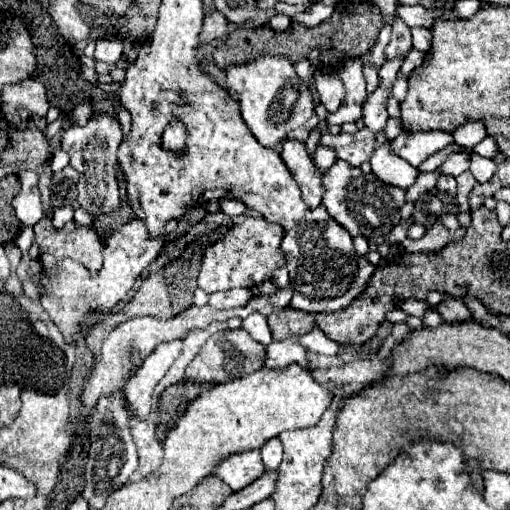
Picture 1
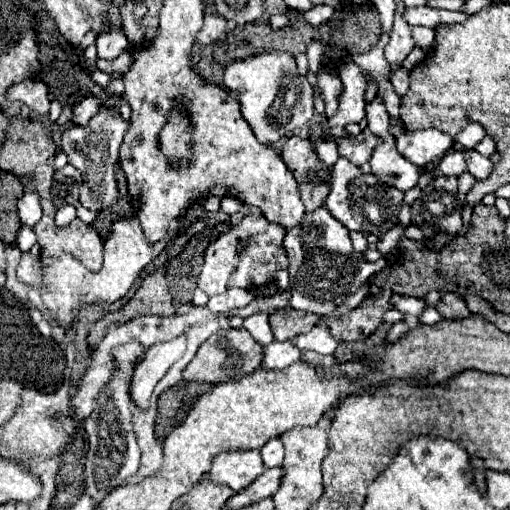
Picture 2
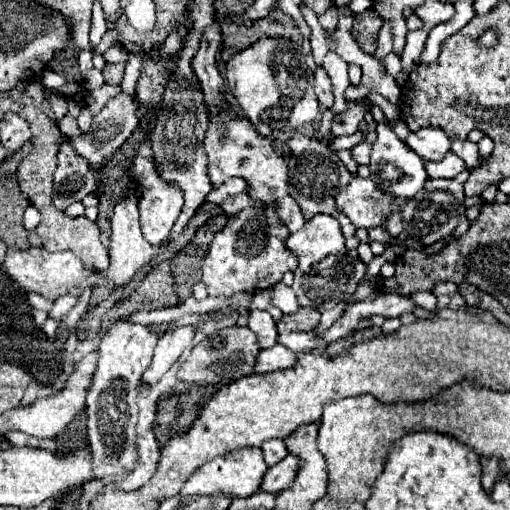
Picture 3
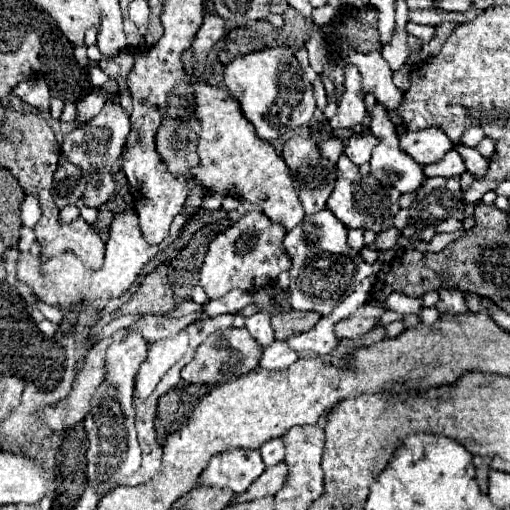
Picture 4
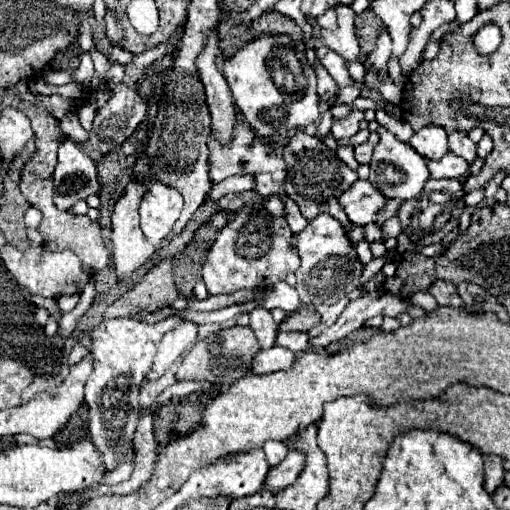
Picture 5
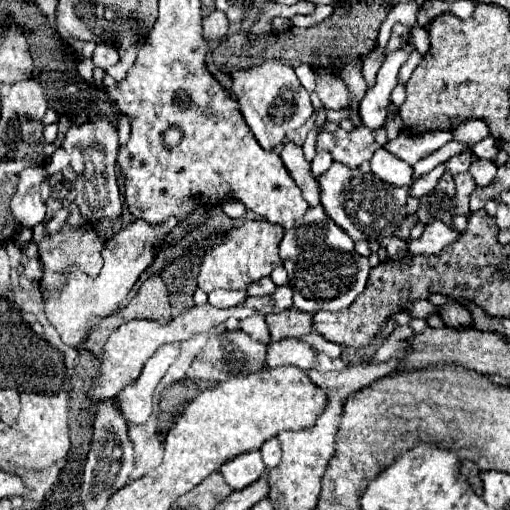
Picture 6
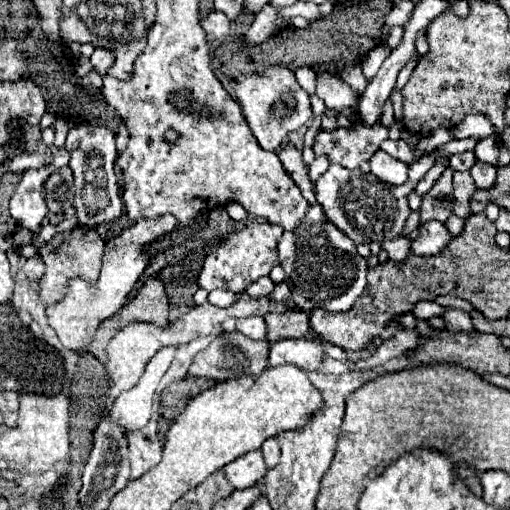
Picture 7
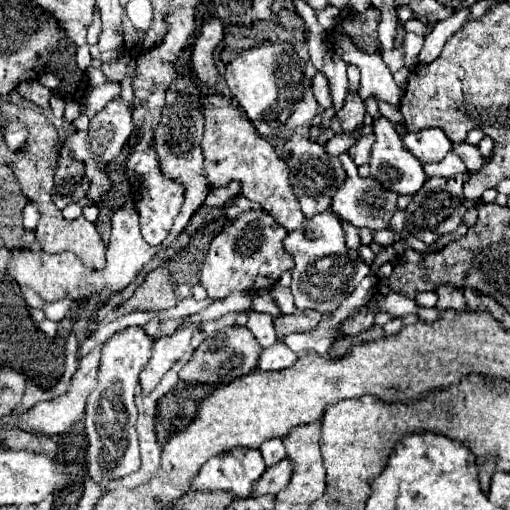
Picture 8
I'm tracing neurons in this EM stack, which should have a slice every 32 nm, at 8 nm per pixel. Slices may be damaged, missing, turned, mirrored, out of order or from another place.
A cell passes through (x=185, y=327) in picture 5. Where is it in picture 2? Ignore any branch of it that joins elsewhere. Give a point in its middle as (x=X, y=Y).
(x=163, y=355)

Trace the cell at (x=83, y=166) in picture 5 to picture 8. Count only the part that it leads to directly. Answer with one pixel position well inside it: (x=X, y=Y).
(x=72, y=184)

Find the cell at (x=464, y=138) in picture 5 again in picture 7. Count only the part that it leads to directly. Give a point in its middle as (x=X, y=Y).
(x=484, y=174)

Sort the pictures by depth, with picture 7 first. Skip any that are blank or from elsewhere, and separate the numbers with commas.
7, 6, 1, 2, 4, 8, 3, 5

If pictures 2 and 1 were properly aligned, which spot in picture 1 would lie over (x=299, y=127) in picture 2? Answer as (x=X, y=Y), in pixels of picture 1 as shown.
(x=299, y=127)

